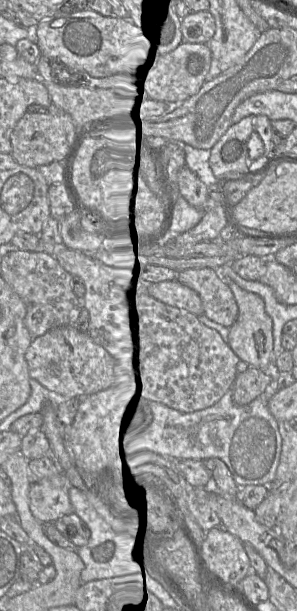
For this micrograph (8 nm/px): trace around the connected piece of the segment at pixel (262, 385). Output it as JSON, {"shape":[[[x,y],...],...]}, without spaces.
{"shape":[[[255,367],[238,373],[232,388],[234,403],[240,406],[249,404],[260,396],[271,382],[270,376]]]}

